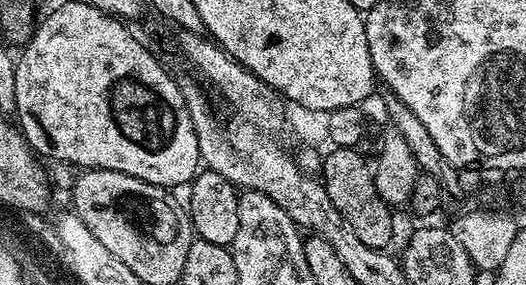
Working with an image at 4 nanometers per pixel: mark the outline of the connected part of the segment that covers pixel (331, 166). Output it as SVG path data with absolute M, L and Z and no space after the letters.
M332 147L329 155L322 159L322 182L326 193L330 193L330 201L334 201L334 209L342 213L342 218L350 229L370 249L379 251L392 247L393 208L389 207L382 197L378 197L378 189L374 185L373 168L354 147Z

